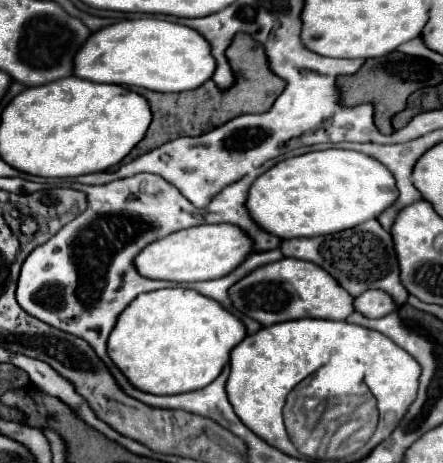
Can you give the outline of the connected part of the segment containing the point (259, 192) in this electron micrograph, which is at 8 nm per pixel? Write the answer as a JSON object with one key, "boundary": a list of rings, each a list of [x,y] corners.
{"boundary":[[[325,149],[279,161],[259,175],[247,193],[247,211],[263,231],[279,239],[315,237],[375,219],[397,195],[395,179],[379,161],[357,151]]]}

